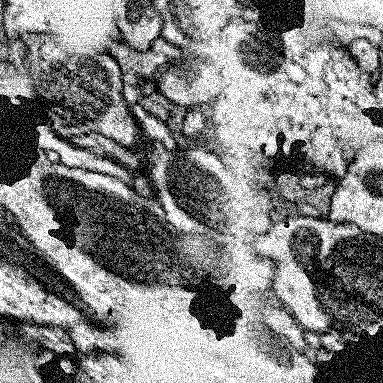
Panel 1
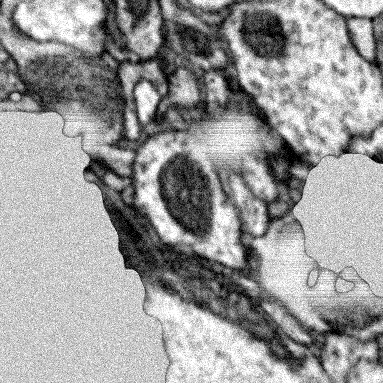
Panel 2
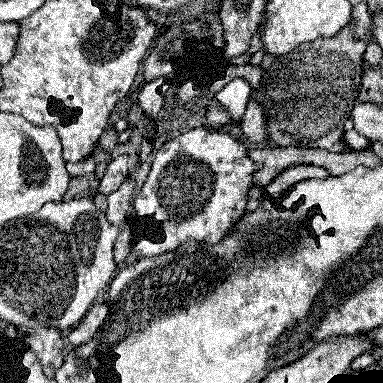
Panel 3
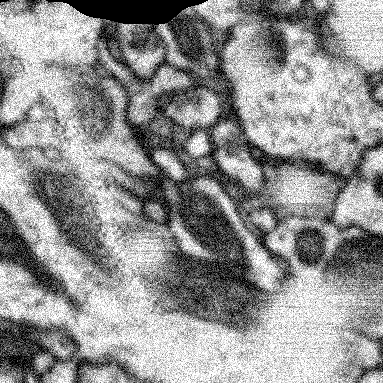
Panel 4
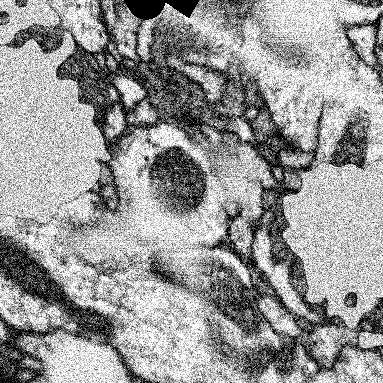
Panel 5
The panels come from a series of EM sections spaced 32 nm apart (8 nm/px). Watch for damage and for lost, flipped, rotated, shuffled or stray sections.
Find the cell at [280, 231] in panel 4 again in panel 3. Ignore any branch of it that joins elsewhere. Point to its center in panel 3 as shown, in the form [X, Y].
[46, 267]

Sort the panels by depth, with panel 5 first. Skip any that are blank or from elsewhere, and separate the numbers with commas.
5, 3, 2, 1, 4

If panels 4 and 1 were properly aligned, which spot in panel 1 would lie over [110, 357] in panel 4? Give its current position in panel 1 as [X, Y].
[112, 357]

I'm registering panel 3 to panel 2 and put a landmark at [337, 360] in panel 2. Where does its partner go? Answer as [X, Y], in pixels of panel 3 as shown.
[52, 354]

